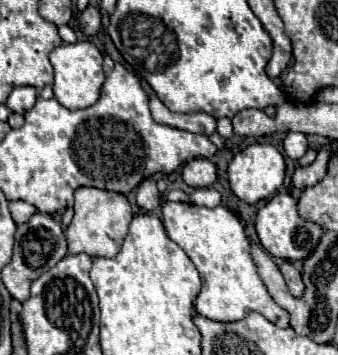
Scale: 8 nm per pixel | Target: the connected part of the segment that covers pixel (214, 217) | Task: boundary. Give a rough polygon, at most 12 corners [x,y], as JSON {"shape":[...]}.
{"shape":[[164,202],[168,236],[200,272],[200,316],[258,312],[288,328],[226,206]]}

